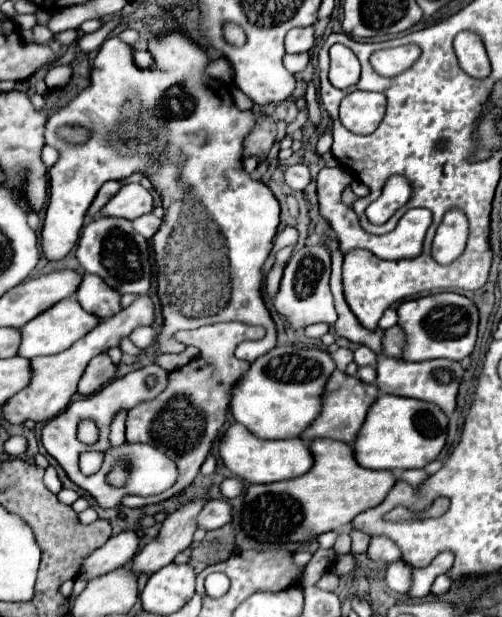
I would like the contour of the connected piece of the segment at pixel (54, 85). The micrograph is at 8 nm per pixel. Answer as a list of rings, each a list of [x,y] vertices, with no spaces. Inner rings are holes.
[[[54,64],[48,74],[46,74],[46,84],[48,88],[52,90],[62,90],[68,82],[70,82],[70,74],[72,74],[72,68],[66,66],[66,64]]]

